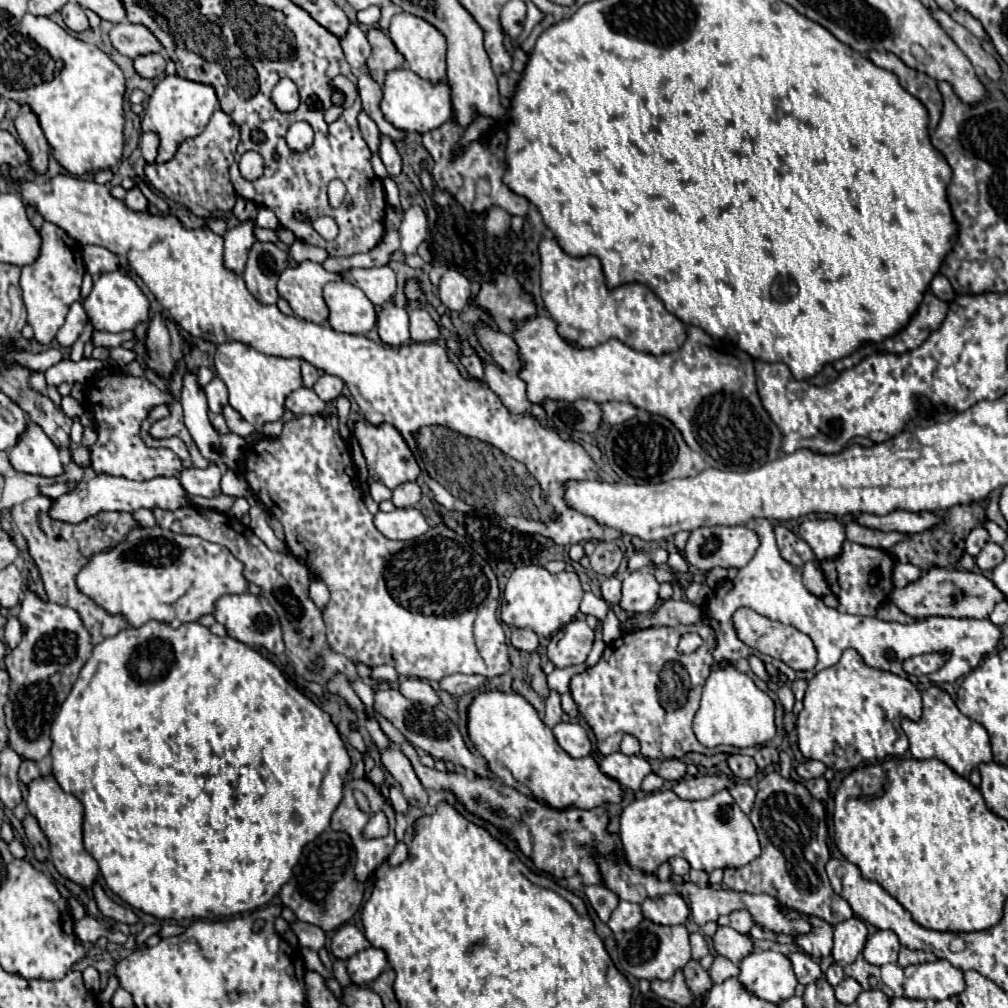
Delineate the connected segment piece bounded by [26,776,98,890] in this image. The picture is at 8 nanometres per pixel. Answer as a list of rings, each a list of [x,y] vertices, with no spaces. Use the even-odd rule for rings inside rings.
[[[52,776],[46,778],[38,778],[28,786],[30,794],[28,794],[28,810],[30,814],[38,820],[42,832],[46,834],[48,842],[50,842],[50,860],[54,864],[54,868],[68,880],[80,884],[82,888],[90,890],[96,880],[98,880],[98,864],[94,862],[94,858],[86,852],[84,844],[82,844],[82,818],[84,818],[84,808],[80,804],[80,800],[72,794],[66,794],[58,782]]]

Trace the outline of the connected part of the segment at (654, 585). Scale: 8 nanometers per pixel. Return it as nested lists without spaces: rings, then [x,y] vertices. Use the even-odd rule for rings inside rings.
[[[638,570],[630,572],[622,580],[622,600],[620,608],[628,614],[646,614],[658,602],[658,582],[654,574]]]

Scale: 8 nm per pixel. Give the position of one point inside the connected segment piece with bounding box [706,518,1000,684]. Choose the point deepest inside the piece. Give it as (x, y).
(772, 586)

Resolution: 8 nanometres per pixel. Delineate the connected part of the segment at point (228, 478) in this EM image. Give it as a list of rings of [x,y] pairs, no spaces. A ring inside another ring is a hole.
[[[228,470],[222,476],[222,492],[228,494],[228,496],[236,496],[236,498],[240,498],[240,496],[246,496],[248,498],[250,496],[248,484],[242,478],[238,478],[232,470]],[[240,484],[242,484],[242,488],[240,488]]]

